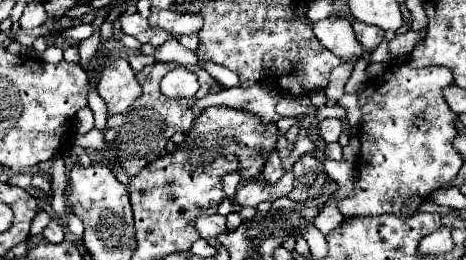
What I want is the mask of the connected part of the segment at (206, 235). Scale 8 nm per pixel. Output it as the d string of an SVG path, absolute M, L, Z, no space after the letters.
M202 213L202 217L198 217L196 229L202 239L206 239L206 241L214 239L214 243L218 243L218 235L228 233L224 217L222 215L208 215L208 213Z

